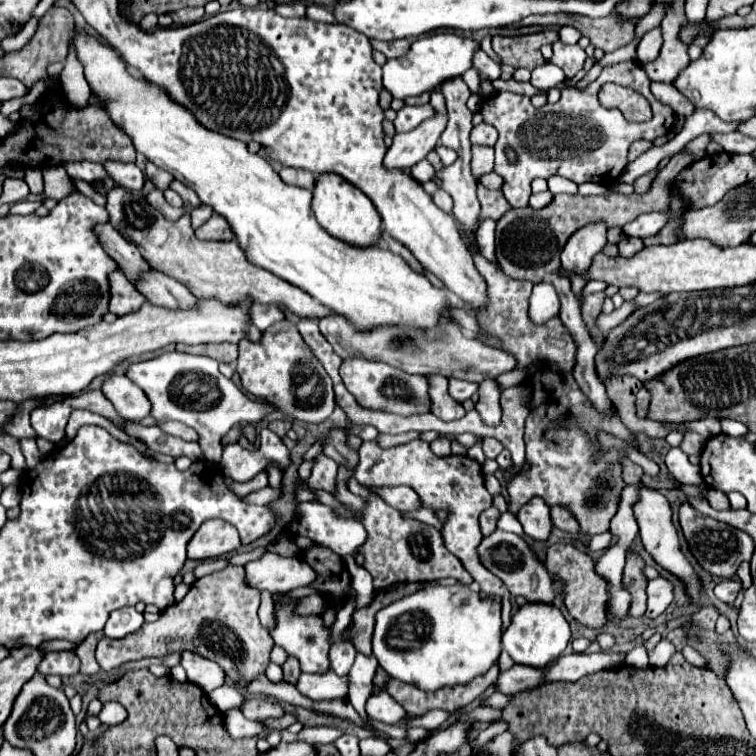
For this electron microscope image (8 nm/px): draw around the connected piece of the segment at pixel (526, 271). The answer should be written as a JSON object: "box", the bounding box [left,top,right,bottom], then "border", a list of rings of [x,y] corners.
{"box":[497,154,693,282],"border":[[[675,154],[669,164],[657,172],[653,186],[649,192],[641,194],[631,194],[635,198],[635,204],[627,204],[627,196],[617,194],[617,192],[607,192],[603,196],[571,196],[571,194],[557,194],[553,202],[541,210],[533,208],[513,208],[509,210],[499,222],[497,222],[497,260],[501,270],[511,276],[511,278],[523,278],[529,282],[541,282],[547,274],[559,268],[559,254],[567,242],[567,238],[579,230],[581,226],[595,222],[595,220],[605,220],[607,226],[623,226],[629,220],[637,218],[643,212],[655,212],[655,210],[667,210],[667,192],[669,184],[673,182],[673,176],[679,174],[685,166],[689,166],[693,158],[689,154]]]}

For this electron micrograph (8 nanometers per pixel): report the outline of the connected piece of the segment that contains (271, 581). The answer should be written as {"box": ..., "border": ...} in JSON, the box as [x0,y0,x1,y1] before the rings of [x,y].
{"box":[245,552,317,592],"border":[[[267,552],[263,558],[245,564],[247,582],[257,590],[275,592],[289,592],[297,586],[313,584],[317,572],[299,558],[281,558],[273,552]]]}

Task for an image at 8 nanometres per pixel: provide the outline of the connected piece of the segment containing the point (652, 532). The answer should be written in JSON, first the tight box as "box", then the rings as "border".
{"box":[633,486,701,602],"border":[[[641,486],[639,502],[637,504],[633,502],[633,514],[637,518],[639,536],[641,536],[641,542],[643,542],[645,550],[655,558],[657,564],[661,564],[665,570],[673,572],[675,576],[679,576],[687,584],[687,592],[691,596],[691,602],[697,602],[699,600],[701,582],[699,582],[697,574],[693,572],[691,564],[687,562],[687,558],[679,550],[679,538],[677,538],[677,530],[673,528],[673,522],[671,522],[671,508],[669,508],[667,498],[661,492],[657,492],[657,490],[649,488],[649,486]]]}

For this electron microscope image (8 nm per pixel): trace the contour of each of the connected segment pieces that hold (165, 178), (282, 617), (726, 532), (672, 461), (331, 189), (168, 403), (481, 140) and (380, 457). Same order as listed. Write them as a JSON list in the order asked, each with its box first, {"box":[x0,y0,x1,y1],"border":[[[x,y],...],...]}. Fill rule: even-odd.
[{"box":[145,162,173,190],"border":[[[147,162],[147,170],[145,170],[147,178],[159,188],[159,190],[165,190],[169,188],[169,184],[173,182],[173,176],[171,174],[165,174],[165,170],[161,170],[159,166],[153,166],[151,162]]]},{"box":[269,594,331,672],"border":[[[275,594],[273,602],[275,602],[275,626],[269,630],[273,642],[277,646],[281,646],[289,656],[295,656],[301,662],[301,670],[303,672],[325,672],[329,670],[329,630],[331,626],[323,624],[323,618],[319,614],[309,614],[309,616],[297,616],[295,608],[297,608],[297,598],[287,600],[285,604],[279,604],[283,594]]]},{"box":[679,500,755,578],"border":[[[683,500],[683,504],[679,506],[679,524],[681,524],[683,536],[689,544],[691,554],[701,564],[701,568],[705,572],[709,572],[711,576],[731,578],[737,572],[739,564],[745,562],[745,560],[751,560],[751,556],[753,556],[755,542],[745,532],[741,532],[737,528],[731,528],[729,524],[721,524],[715,518],[699,514],[697,510],[693,510],[689,500]]]},{"box":[665,448,703,484],"border":[[[671,448],[667,458],[665,458],[665,464],[669,468],[669,472],[683,484],[697,484],[697,482],[703,482],[701,480],[701,472],[699,472],[699,466],[693,466],[689,460],[687,460],[687,454],[681,450],[681,448]]]},{"box":[313,174,381,246],"border":[[[321,174],[313,188],[313,212],[323,230],[349,242],[351,246],[377,246],[381,244],[381,218],[373,202],[347,180],[337,174]]]},{"box":[127,352,277,464],"border":[[[167,352],[159,358],[147,360],[147,362],[137,362],[127,370],[127,376],[147,394],[147,398],[151,400],[151,414],[157,418],[157,422],[169,422],[169,420],[177,420],[185,426],[191,426],[199,432],[199,444],[201,450],[207,458],[207,462],[215,462],[219,464],[221,460],[221,438],[237,424],[241,422],[249,422],[249,424],[257,424],[261,422],[265,416],[277,412],[277,406],[269,404],[269,402],[259,402],[259,400],[249,400],[233,381],[225,377],[219,372],[219,362],[217,362],[217,370],[211,362],[217,362],[213,358],[207,356],[191,356],[191,354],[181,354],[181,352]]]},{"box":[471,122,497,146],"border":[[[481,122],[471,130],[471,144],[475,146],[493,146],[497,140],[497,130],[493,126]]]},{"box":[355,440,511,628],"border":[[[375,440],[363,442],[359,448],[359,464],[355,468],[355,480],[363,486],[411,486],[423,500],[425,508],[449,508],[449,520],[443,526],[443,540],[445,546],[461,560],[465,570],[473,576],[473,580],[479,582],[481,592],[499,598],[503,604],[503,628],[509,626],[511,620],[511,594],[503,586],[503,582],[493,576],[477,558],[477,546],[483,538],[479,530],[479,514],[493,504],[493,496],[485,488],[483,470],[479,462],[475,462],[469,456],[447,456],[439,458],[431,452],[429,444],[425,440],[413,440],[407,444],[381,448]]]}]

